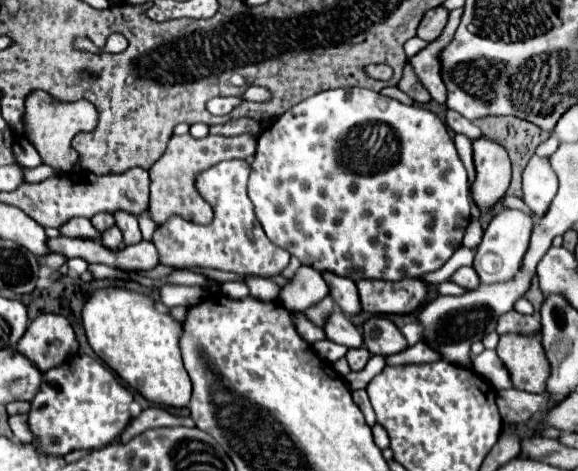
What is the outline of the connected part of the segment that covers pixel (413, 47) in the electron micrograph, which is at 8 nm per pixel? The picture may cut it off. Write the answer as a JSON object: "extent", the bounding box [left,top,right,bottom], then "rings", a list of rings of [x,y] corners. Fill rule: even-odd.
{"extent":[404,36,426,58],"rings":[[[418,36],[410,38],[410,40],[404,44],[404,50],[406,50],[406,56],[408,56],[408,58],[412,58],[414,54],[418,54],[422,48],[426,48],[426,42],[420,40]]]}

